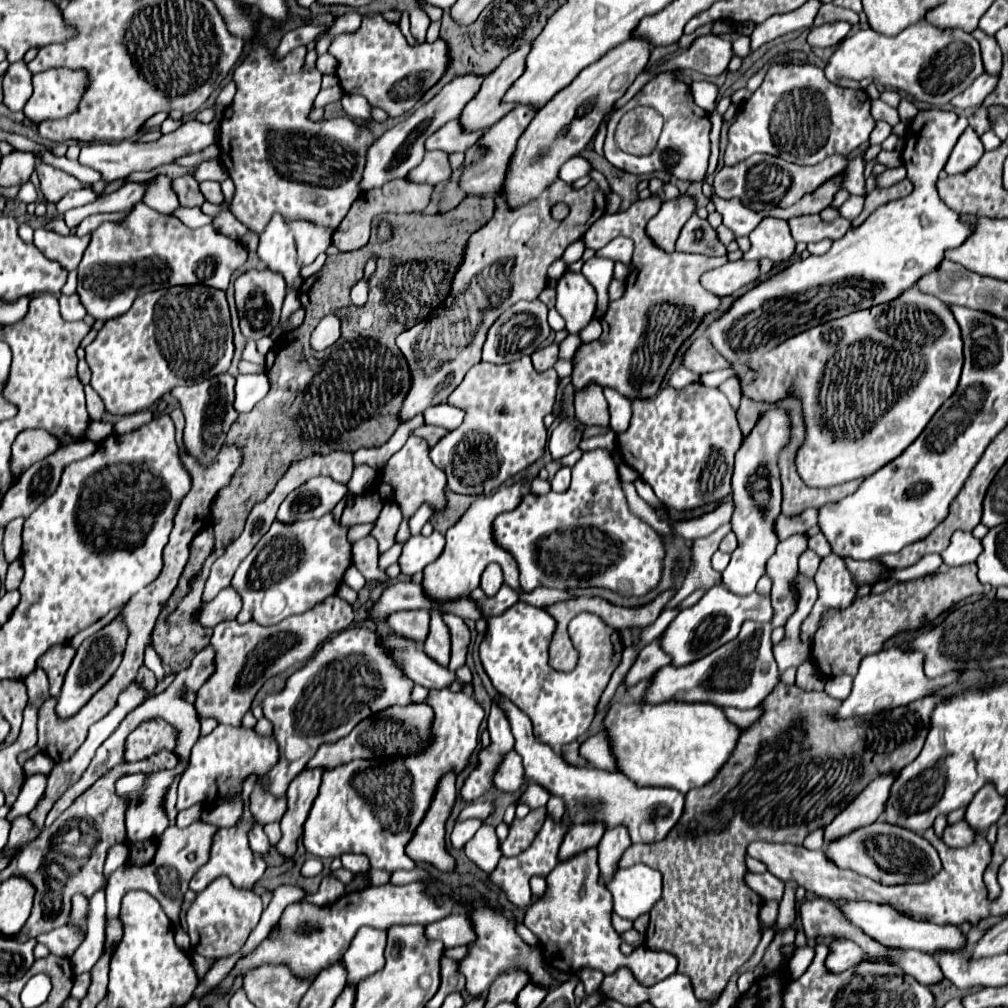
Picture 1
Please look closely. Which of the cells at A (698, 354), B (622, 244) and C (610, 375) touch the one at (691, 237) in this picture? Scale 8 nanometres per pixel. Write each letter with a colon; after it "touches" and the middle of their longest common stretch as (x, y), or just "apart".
A: apart
B: apart
C: touches (700, 253)

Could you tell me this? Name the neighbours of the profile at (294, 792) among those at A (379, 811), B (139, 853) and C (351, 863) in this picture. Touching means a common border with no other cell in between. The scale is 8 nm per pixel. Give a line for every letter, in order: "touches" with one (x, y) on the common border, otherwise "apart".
A: touches (312, 802)
B: apart
C: apart

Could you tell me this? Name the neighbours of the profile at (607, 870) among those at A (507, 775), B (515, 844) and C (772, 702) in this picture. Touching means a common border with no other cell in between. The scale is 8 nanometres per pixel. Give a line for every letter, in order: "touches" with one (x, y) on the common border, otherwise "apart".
A: apart
B: apart
C: touches (622, 855)

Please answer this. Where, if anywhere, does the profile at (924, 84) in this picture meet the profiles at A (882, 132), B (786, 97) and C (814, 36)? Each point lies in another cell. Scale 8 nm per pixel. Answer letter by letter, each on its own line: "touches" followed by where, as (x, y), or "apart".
A: apart
B: touches (826, 76)
C: touches (845, 37)

